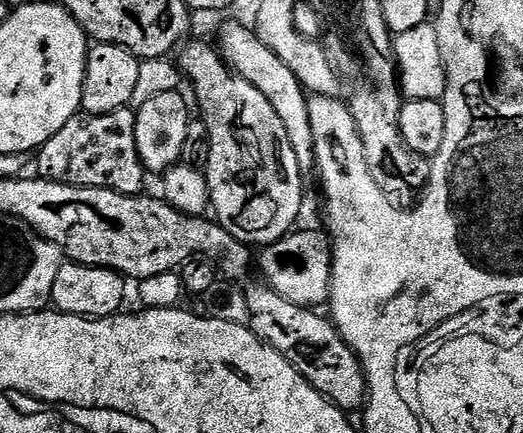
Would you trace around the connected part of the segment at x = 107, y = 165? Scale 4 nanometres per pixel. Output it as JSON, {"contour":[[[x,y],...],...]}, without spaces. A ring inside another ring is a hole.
{"contour":[[[130,107],[118,109],[109,115],[76,113],[69,123],[65,123],[65,127],[61,127],[61,131],[57,131],[57,135],[53,135],[53,139],[38,149],[38,176],[44,181],[86,189],[108,189],[130,197],[140,196],[149,174],[143,168],[141,155],[137,151],[135,114],[136,110]]]}

